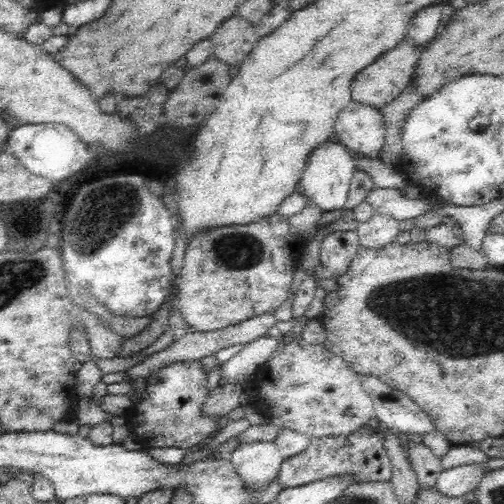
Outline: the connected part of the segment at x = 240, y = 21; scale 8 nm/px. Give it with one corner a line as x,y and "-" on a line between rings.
234,14
210,36
213,58
228,66
241,65
260,37
256,25

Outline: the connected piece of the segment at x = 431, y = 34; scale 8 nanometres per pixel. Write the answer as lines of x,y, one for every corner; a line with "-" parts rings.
442,4
422,8
410,21
407,36
418,46
430,43
438,34
442,22

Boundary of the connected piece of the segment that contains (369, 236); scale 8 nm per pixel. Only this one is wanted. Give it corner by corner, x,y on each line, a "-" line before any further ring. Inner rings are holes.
373,214
369,222
358,223
357,234
359,245
365,248
378,250
394,242
400,233
400,221
389,215

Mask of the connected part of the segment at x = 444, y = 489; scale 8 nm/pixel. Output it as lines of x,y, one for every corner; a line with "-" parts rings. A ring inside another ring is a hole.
463,464
456,468
445,469
440,473
435,488
449,497
456,497
474,491
485,474
482,464

